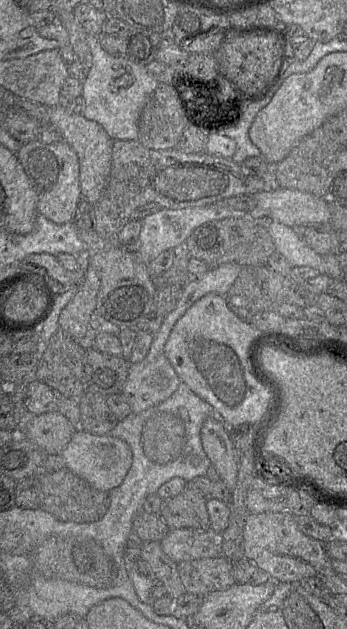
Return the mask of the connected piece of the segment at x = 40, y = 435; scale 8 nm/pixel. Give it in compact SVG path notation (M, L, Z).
M60 412L36 415L27 428L26 438L36 443L46 454L61 454L70 442L75 427Z

